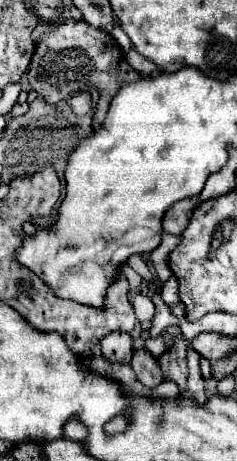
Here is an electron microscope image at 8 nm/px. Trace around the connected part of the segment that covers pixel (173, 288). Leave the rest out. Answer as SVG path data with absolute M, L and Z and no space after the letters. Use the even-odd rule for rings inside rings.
M171 276L163 285L160 296L167 305L175 305L179 301L178 282L175 276Z

